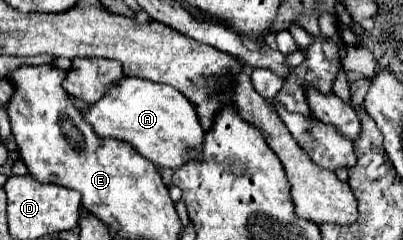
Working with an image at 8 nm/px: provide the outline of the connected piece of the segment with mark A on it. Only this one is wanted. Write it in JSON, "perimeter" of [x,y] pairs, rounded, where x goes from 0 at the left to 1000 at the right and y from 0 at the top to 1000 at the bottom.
{"perimeter":[[[308,321],[258,413],[233,429],[213,471],[213,504],[253,579],[293,579],[337,613],[392,696],[442,704],[467,671],[467,638],[496,638],[506,613],[506,538],[476,429],[437,371],[362,329]]]}

